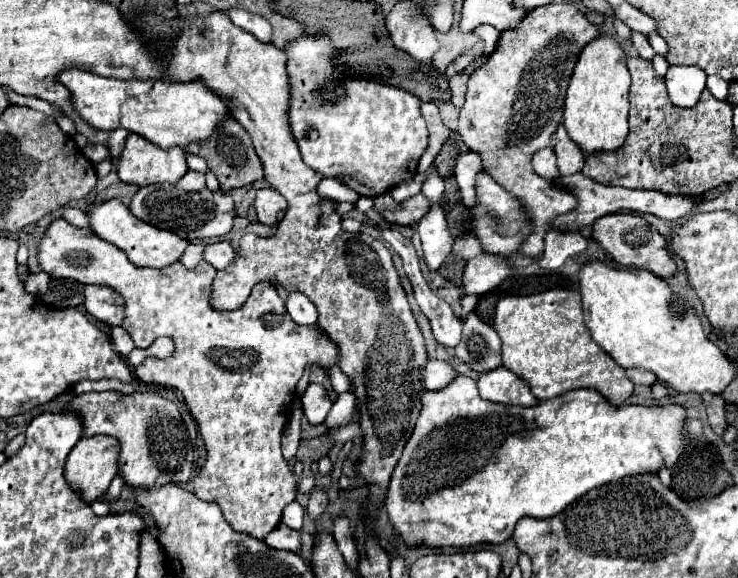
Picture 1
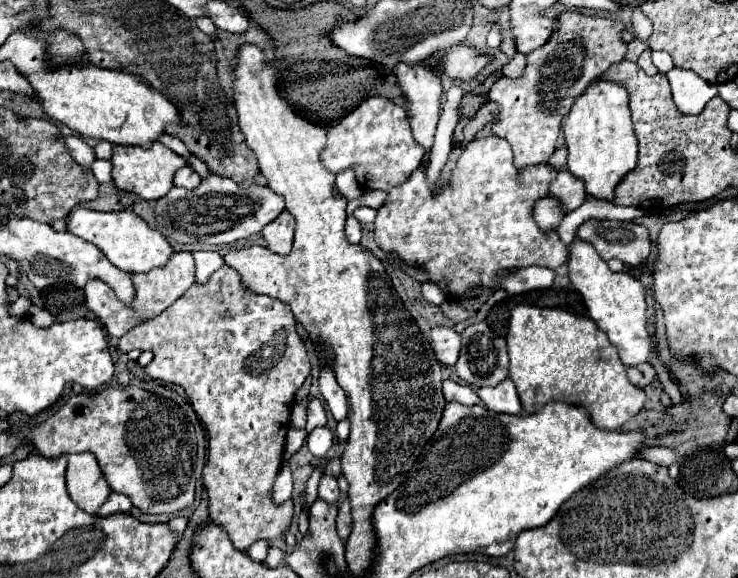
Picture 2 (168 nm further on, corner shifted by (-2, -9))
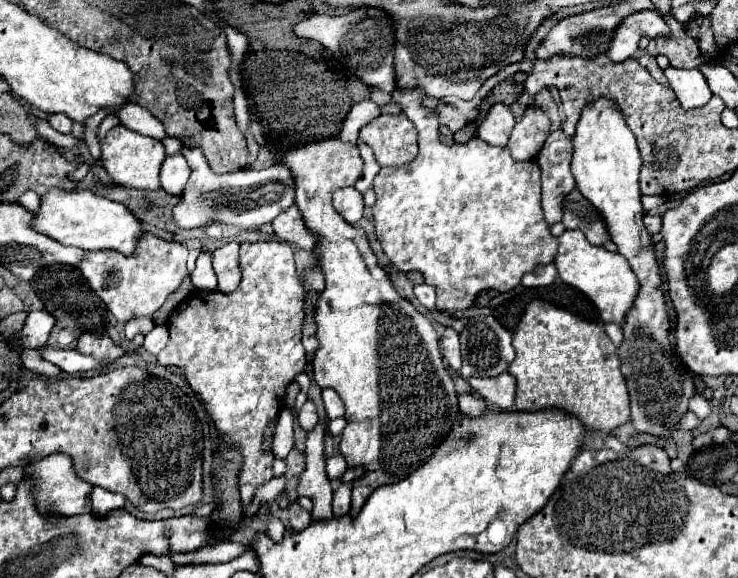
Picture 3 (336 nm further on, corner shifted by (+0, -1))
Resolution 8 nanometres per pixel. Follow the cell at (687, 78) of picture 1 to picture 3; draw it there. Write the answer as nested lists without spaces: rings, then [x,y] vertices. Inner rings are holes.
[[[667,66],[665,76],[667,76],[669,86],[673,88],[675,96],[679,98],[679,102],[685,110],[705,106],[709,102],[709,98],[713,96],[709,86],[707,86],[705,76],[697,68],[687,70],[687,68]]]

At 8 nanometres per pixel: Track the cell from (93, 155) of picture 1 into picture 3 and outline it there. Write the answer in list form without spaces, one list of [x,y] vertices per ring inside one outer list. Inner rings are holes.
[[[53,114],[49,116],[49,124],[61,132],[61,134],[71,134],[71,128],[73,128],[73,122],[69,118],[65,118],[65,114]]]

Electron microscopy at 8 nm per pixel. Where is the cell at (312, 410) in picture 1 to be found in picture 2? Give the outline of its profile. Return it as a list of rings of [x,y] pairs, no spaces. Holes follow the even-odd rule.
[[[311,398],[309,410],[307,410],[307,426],[305,426],[305,430],[311,432],[317,426],[325,426],[325,422],[327,422],[327,414],[325,414],[323,404],[317,398]]]

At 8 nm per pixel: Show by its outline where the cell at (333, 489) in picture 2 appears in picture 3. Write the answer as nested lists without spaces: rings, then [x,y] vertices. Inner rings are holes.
[[[335,454],[335,456],[327,458],[325,464],[327,464],[327,476],[329,476],[331,480],[341,478],[341,474],[347,470],[347,464],[345,464],[345,460],[341,458],[341,454]]]

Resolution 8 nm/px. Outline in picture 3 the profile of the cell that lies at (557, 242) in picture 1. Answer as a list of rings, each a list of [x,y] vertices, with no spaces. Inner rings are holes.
[[[539,264],[535,266],[533,272],[527,272],[525,278],[521,278],[521,284],[527,288],[537,288],[537,286],[549,286],[557,276],[555,264]]]

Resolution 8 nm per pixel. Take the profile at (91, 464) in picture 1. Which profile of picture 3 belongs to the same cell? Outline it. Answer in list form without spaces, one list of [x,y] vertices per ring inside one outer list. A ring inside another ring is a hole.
[[[53,454],[49,458],[41,458],[35,464],[25,468],[25,474],[31,472],[35,476],[35,498],[37,498],[37,508],[41,514],[65,514],[65,516],[75,516],[75,514],[87,514],[91,512],[91,490],[93,486],[79,478],[79,474],[73,468],[71,456],[67,454]]]

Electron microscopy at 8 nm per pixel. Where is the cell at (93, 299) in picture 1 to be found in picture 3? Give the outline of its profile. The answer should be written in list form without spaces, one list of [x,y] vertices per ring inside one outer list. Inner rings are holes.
[[[143,234],[141,244],[137,244],[137,254],[123,256],[115,250],[93,250],[85,254],[79,270],[103,300],[109,314],[115,316],[119,324],[127,324],[133,318],[151,318],[181,286],[183,278],[189,274],[187,246],[183,242],[165,242],[153,234]]]

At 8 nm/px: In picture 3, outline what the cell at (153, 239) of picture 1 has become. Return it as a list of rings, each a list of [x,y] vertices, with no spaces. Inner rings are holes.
[[[49,190],[49,194],[41,198],[41,210],[35,214],[33,226],[65,246],[83,250],[119,250],[125,256],[135,254],[137,242],[141,234],[145,234],[143,222],[127,206],[111,202],[91,190]]]

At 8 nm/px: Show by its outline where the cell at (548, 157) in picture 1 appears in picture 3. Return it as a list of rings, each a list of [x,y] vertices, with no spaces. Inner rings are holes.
[[[415,86],[413,90],[405,90],[405,88],[397,88],[391,94],[391,102],[395,102],[397,106],[401,106],[401,110],[405,112],[405,116],[415,124],[417,132],[419,132],[419,154],[417,158],[409,164],[409,166],[401,166],[401,170],[381,170],[374,180],[373,189],[377,194],[377,202],[373,206],[373,218],[375,218],[375,234],[377,240],[381,242],[385,254],[389,256],[389,260],[401,270],[401,272],[409,272],[409,270],[417,270],[425,276],[425,282],[437,288],[437,310],[441,312],[453,312],[453,310],[465,310],[471,308],[475,302],[475,296],[481,290],[511,290],[519,284],[521,276],[529,270],[533,270],[533,266],[537,264],[549,264],[555,260],[557,256],[557,238],[551,234],[551,226],[545,222],[543,218],[543,210],[541,210],[541,182],[539,182],[539,166],[533,160],[527,162],[517,162],[511,158],[507,146],[489,146],[487,142],[483,142],[481,138],[471,138],[469,142],[464,144],[456,143],[455,146],[445,146],[439,140],[439,114],[437,110],[431,110],[423,104],[423,100],[427,98],[425,90],[421,90],[421,86]]]

